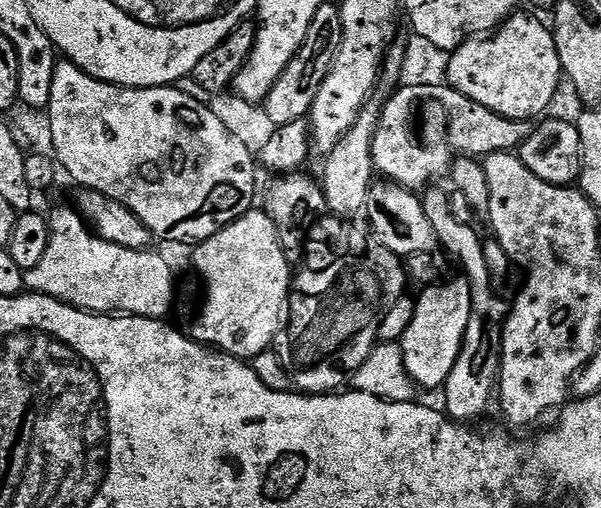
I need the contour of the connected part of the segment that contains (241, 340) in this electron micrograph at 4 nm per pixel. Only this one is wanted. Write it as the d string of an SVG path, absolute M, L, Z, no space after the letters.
M265 209L245 211L227 227L221 227L215 235L197 244L193 251L194 267L202 278L202 308L194 323L193 339L243 361L253 361L260 353L271 350L278 330L284 327L284 312L292 294L292 270L286 264L286 255L282 252L285 250L278 242L278 231L270 214Z

